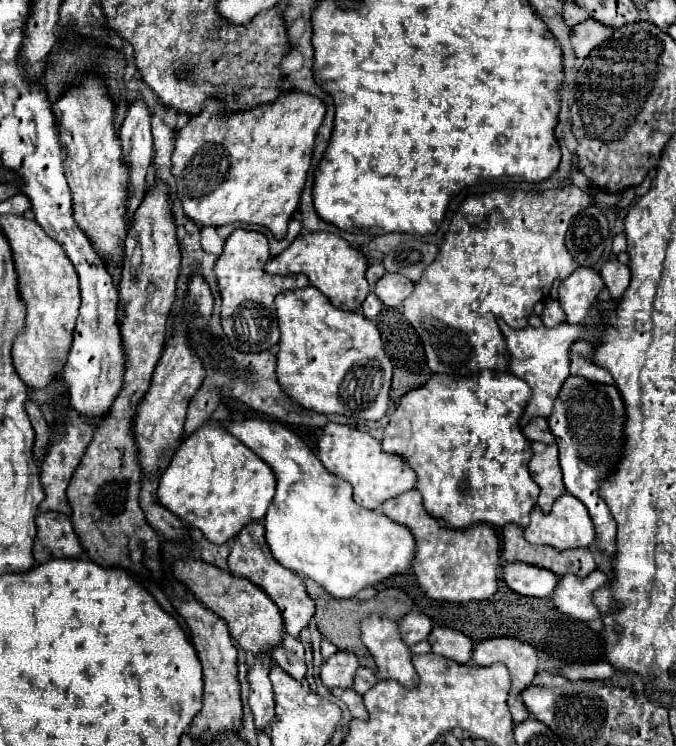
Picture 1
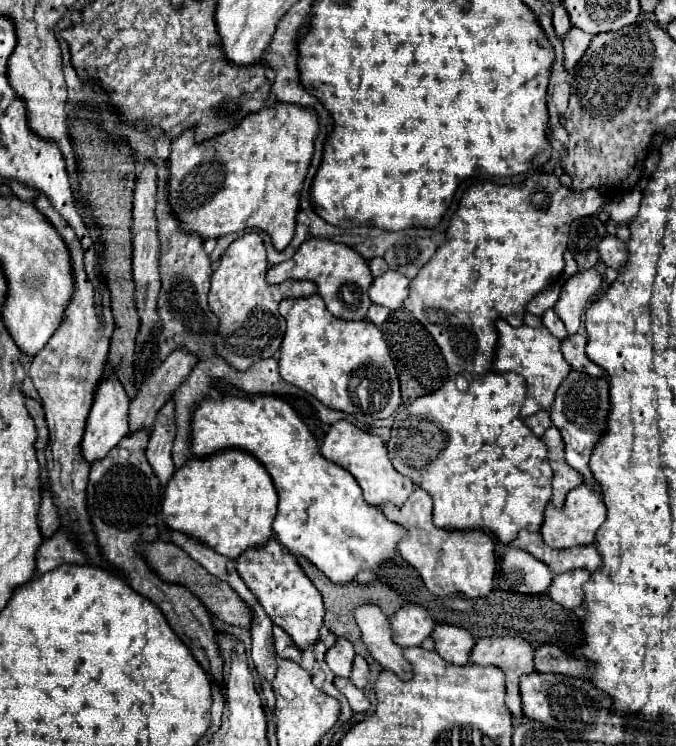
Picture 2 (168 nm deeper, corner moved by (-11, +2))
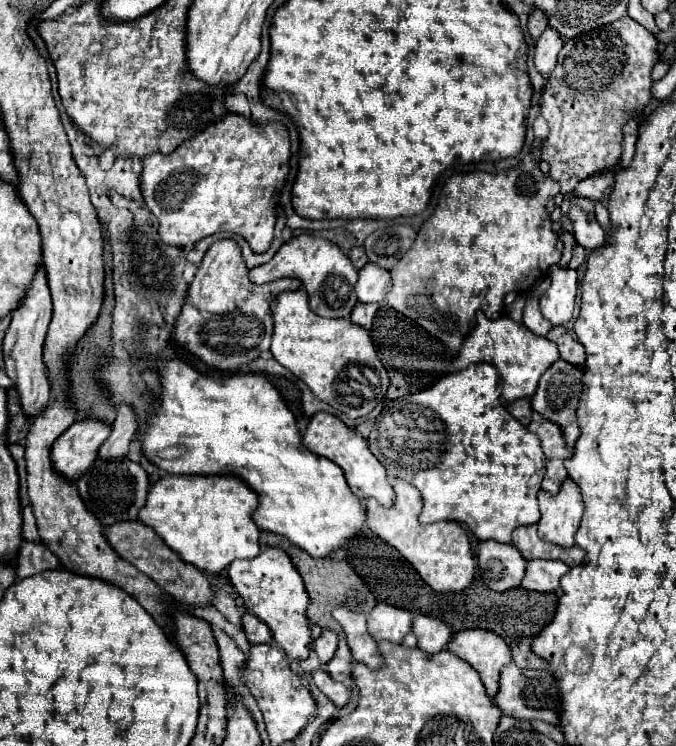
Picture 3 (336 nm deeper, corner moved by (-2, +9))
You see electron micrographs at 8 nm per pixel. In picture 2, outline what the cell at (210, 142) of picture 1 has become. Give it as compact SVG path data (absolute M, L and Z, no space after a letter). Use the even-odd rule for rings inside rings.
M294 104L248 114L236 128L202 144L194 142L192 130L184 130L168 156L168 204L180 230L208 240L258 228L270 236L276 250L284 250L294 236L298 198L316 134L316 112Z

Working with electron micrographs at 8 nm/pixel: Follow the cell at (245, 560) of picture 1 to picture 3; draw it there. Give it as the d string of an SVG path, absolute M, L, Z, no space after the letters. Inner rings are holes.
M267 547L253 559L235 559L227 575L249 611L271 627L273 639L285 649L289 659L305 659L311 651L311 629L307 619L309 593L289 555L283 549Z

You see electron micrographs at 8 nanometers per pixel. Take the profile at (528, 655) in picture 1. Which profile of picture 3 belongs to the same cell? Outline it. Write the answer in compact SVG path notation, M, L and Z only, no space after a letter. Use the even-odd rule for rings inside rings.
M465 629L451 639L447 649L479 671L487 695L497 695L501 667L511 663L511 649L497 633L487 629Z

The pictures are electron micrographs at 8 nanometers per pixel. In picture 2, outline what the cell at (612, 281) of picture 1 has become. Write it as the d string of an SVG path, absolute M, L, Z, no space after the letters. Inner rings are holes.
M608 234L600 244L598 244L598 254L602 258L602 262L606 266L612 266L612 268L620 268L624 264L624 260L628 258L626 254L626 244L622 240L618 240L616 236Z

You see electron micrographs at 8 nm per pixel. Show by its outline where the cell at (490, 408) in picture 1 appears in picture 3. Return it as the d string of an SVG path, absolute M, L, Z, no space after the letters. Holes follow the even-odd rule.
M479 363L463 371L451 371L417 393L399 399L383 399L383 411L375 419L367 441L389 477L405 479L421 491L425 501L419 515L421 523L457 521L479 541L495 539L509 543L515 527L539 521L537 493L545 475L545 455L539 437L527 431L527 427L499 403L499 395L501 377L497 367Z

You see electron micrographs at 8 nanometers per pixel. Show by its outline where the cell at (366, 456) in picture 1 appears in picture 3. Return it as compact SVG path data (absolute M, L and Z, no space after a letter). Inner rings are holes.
M319 413L319 415L313 415L305 435L303 435L303 445L321 455L321 457L327 457L331 461L335 461L343 473L345 473L345 479L351 487L351 491L359 497L359 499L367 499L367 497L375 497L381 505L385 507L391 507L393 499L395 499L395 491L387 479L387 471L385 467L377 461L377 457L369 451L369 443L367 439L357 433L355 429L347 427L339 417L331 415L331 413Z

